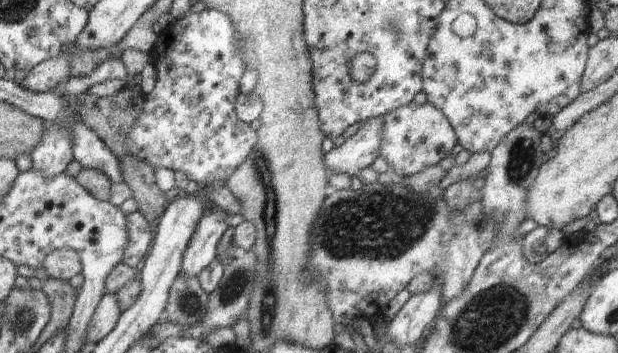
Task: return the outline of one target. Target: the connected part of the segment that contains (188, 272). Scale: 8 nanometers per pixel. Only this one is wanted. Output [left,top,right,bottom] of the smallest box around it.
[181,206,229,278]

